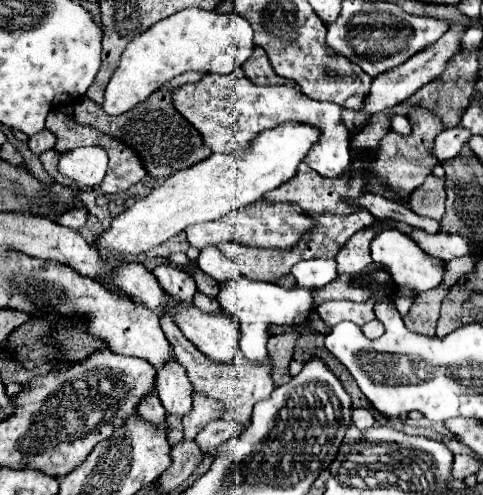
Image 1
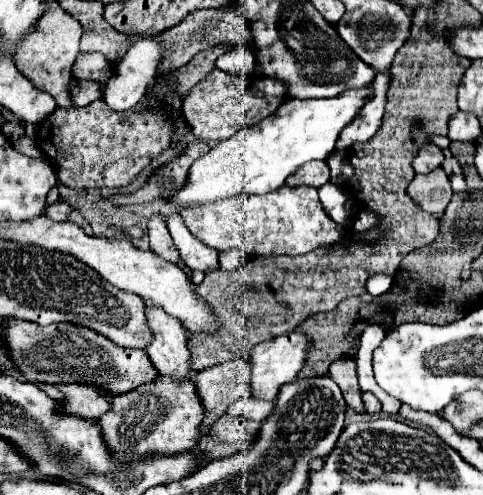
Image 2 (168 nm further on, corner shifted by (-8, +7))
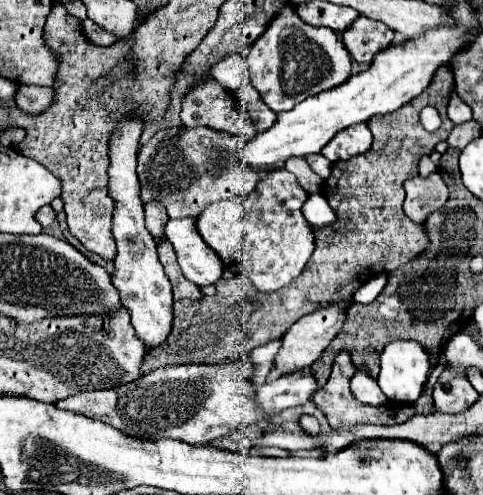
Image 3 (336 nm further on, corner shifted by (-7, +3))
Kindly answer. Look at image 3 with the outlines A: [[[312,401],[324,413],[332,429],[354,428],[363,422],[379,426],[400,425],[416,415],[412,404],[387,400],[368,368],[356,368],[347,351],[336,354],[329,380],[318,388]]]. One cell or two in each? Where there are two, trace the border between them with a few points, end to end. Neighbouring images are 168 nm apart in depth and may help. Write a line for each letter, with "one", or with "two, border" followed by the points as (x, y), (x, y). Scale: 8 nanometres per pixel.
A: two, border (356, 368), (349, 381), (352, 394), (363, 403), (373, 406), (378, 406), (388, 400)

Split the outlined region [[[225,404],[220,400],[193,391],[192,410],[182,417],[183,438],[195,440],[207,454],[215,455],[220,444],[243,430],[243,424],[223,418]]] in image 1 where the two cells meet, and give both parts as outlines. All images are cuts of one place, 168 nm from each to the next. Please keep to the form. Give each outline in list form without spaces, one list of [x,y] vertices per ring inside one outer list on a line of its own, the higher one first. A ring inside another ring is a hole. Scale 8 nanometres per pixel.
[[[193,391],[192,410],[182,417],[183,438],[195,440],[196,435],[208,425],[209,422],[219,420],[225,414],[225,404],[220,400]]]
[[[219,418],[209,422],[198,435],[196,435],[196,443],[202,451],[207,454],[215,455],[216,449],[220,444],[226,442],[228,438],[233,438],[243,430],[243,424],[236,420]]]

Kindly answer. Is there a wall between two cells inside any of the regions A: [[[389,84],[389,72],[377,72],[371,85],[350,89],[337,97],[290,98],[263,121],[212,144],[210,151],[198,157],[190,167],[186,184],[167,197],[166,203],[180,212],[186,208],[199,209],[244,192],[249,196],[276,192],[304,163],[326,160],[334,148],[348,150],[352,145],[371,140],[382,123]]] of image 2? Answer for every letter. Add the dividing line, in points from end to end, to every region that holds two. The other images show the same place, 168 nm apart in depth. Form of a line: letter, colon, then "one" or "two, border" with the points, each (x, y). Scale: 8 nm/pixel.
A: two, border (371, 85), (371, 95), (358, 110), (355, 117), (339, 133), (336, 138), (335, 147)

